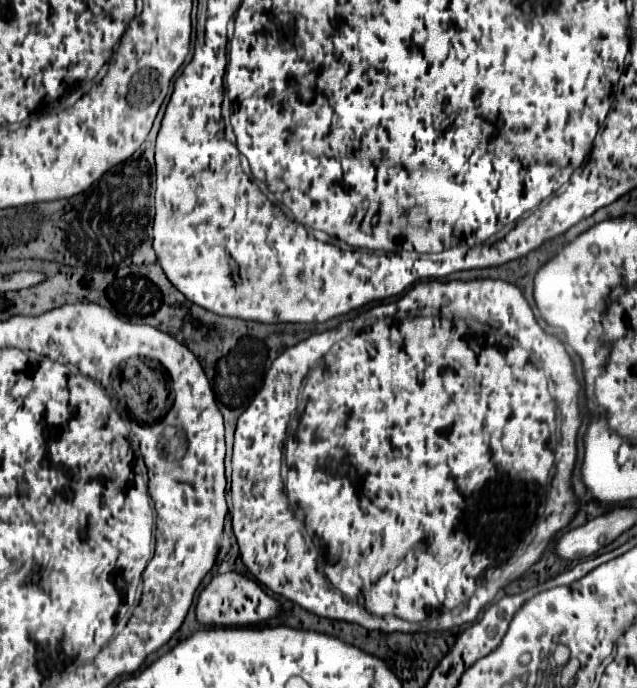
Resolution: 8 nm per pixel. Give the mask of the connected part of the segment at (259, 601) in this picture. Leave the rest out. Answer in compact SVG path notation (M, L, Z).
M227 572L227 574L215 576L203 588L203 592L199 594L199 600L197 600L197 620L207 626L223 626L223 628L251 626L251 624L269 620L269 618L277 616L279 612L281 612L281 606L277 600L267 596L255 580L245 578L237 572Z

